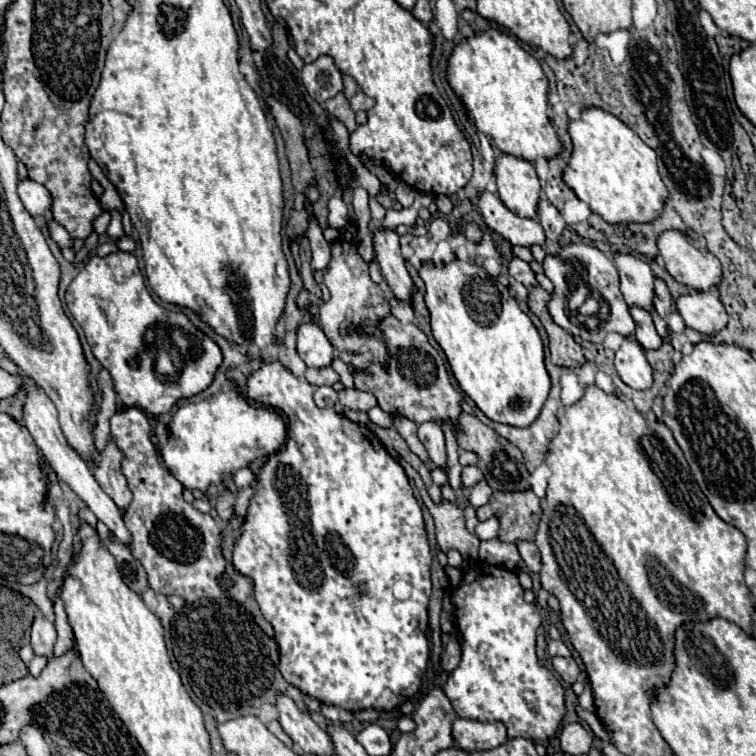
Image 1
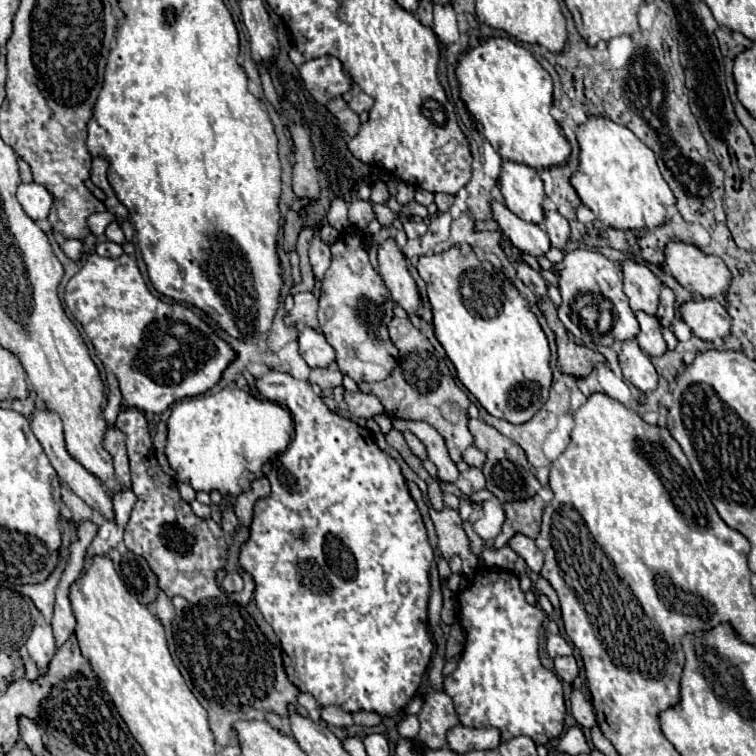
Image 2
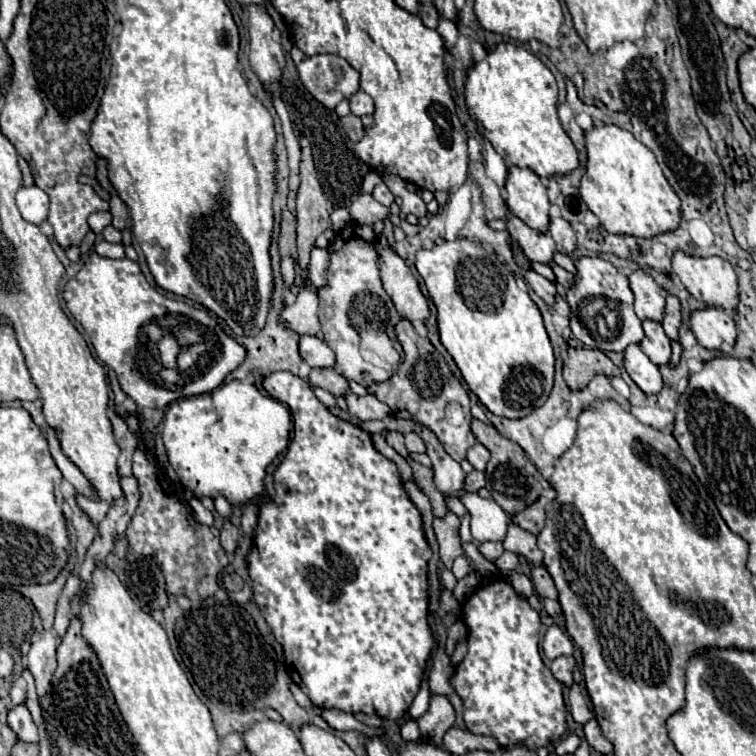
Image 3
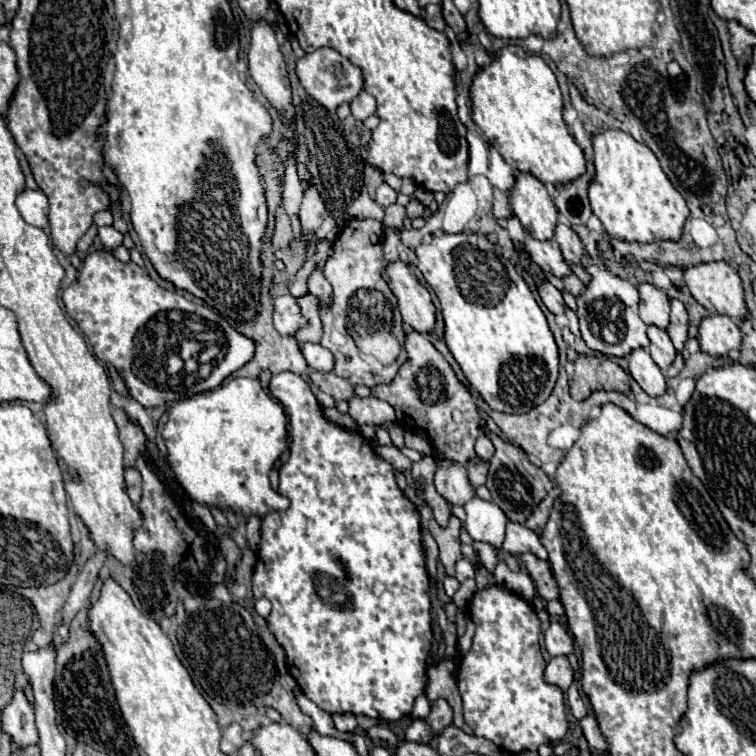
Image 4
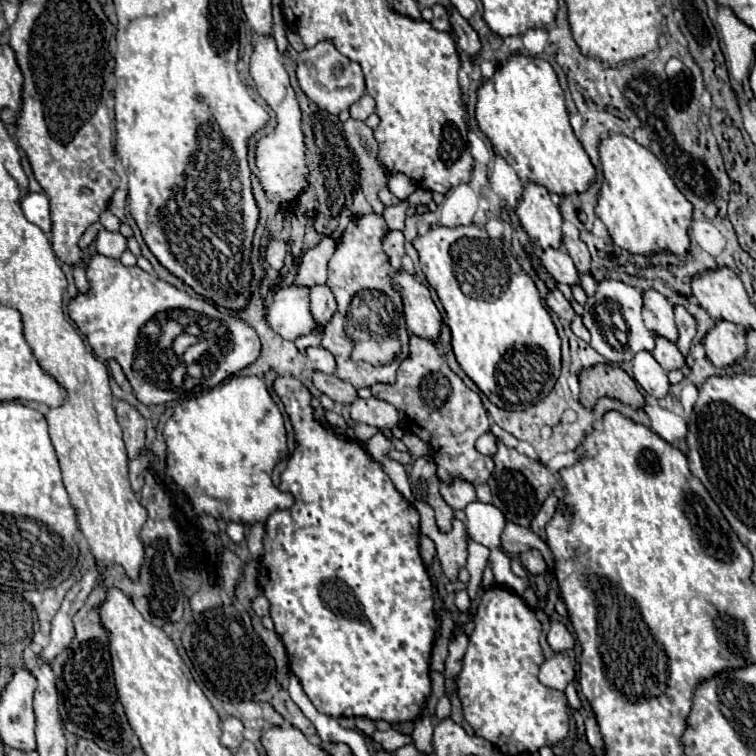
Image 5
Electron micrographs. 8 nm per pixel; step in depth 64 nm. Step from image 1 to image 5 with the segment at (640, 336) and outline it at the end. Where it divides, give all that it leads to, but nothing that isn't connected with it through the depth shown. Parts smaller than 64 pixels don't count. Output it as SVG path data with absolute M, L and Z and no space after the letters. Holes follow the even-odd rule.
M652 334L652 338L654 338L654 342L656 342L656 346L654 346L654 350L652 350L652 356L654 356L654 360L656 360L666 372L670 372L670 370L674 370L674 368L686 368L684 356L678 352L678 348L676 348L670 340L666 340L666 338L660 336L660 334Z

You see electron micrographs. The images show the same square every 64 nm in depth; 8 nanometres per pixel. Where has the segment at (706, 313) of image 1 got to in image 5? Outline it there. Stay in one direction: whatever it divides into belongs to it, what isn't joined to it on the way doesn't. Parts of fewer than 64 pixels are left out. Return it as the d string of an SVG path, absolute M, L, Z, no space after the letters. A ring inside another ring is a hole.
M716 320L704 336L706 356L720 368L726 368L746 354L746 330L728 320Z

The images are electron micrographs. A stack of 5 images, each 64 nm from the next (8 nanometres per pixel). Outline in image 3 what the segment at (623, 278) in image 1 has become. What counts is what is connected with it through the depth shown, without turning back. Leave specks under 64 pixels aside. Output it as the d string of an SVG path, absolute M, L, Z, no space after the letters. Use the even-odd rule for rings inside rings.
M632 270L628 276L630 290L634 294L634 312L640 320L648 318L654 322L662 320L664 312L664 296L666 290L658 286L658 282L644 270Z

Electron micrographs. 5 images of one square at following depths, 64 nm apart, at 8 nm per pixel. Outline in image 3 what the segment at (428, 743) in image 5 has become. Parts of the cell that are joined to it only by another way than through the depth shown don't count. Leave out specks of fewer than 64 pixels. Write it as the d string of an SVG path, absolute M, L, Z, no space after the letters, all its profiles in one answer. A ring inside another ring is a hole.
M408 720L408 722L400 728L400 734L402 734L402 738L404 738L406 742L410 742L410 740L420 740L420 730L418 730L416 720Z

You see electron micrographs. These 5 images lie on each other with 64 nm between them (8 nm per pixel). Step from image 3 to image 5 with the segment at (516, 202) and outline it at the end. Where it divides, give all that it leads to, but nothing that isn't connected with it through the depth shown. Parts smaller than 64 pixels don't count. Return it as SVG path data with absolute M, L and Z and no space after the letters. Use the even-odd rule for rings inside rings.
M524 182L522 196L516 206L516 216L520 218L522 228L528 232L530 242L538 250L544 250L548 246L562 246L562 216L544 186L536 182Z

